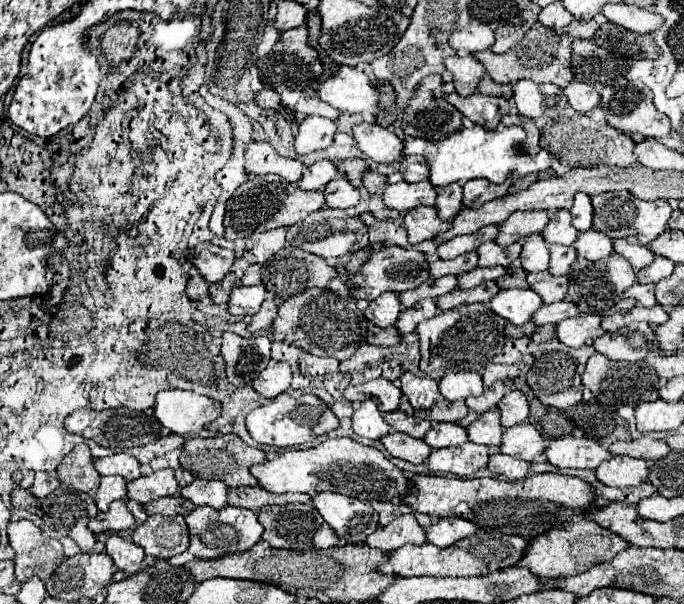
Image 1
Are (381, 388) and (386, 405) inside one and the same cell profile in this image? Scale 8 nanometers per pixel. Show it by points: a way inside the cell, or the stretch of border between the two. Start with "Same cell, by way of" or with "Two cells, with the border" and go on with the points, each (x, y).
Same cell, by way of (384, 397)

